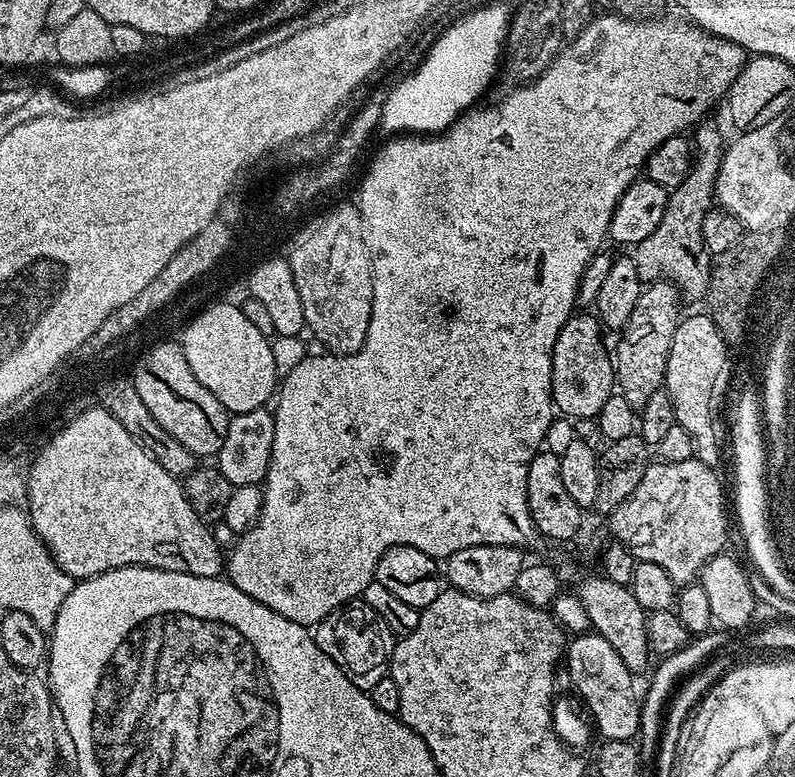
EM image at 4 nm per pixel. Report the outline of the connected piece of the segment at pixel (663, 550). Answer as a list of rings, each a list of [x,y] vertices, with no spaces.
[[[695,458],[686,462],[649,463],[642,482],[634,494],[626,498],[607,517],[608,528],[619,543],[625,544],[637,561],[658,562],[666,574],[678,586],[691,584],[699,577],[703,568],[711,559],[725,551],[724,543],[728,540],[728,512],[724,509],[724,488],[720,485],[717,469],[706,466]]]

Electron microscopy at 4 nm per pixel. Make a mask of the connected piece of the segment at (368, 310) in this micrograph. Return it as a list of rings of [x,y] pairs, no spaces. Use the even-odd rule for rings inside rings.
[[[355,203],[344,208],[339,205],[329,207],[329,212],[313,218],[296,232],[292,245],[286,249],[286,259],[294,274],[294,286],[302,298],[302,314],[307,331],[313,332],[329,353],[349,356],[359,350],[366,342],[366,330],[372,317],[372,256],[368,253],[366,238],[362,238],[362,218]]]

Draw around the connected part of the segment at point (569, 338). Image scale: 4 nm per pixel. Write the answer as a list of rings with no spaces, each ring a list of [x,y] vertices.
[[[588,310],[577,311],[568,319],[566,326],[562,326],[558,342],[554,344],[552,351],[552,403],[559,415],[561,412],[562,415],[573,416],[576,420],[599,417],[602,406],[606,406],[606,398],[610,398],[617,391],[614,356],[609,345],[608,348],[604,345],[604,334],[606,332],[600,318]]]

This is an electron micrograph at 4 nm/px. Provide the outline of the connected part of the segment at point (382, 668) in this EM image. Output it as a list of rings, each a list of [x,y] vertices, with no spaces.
[[[363,602],[343,604],[338,610],[334,610],[322,621],[315,625],[314,635],[316,645],[354,682],[354,686],[370,690],[382,682],[384,676],[389,675],[392,662],[392,651],[396,648],[397,637],[392,635],[390,626],[370,610],[370,606]]]

